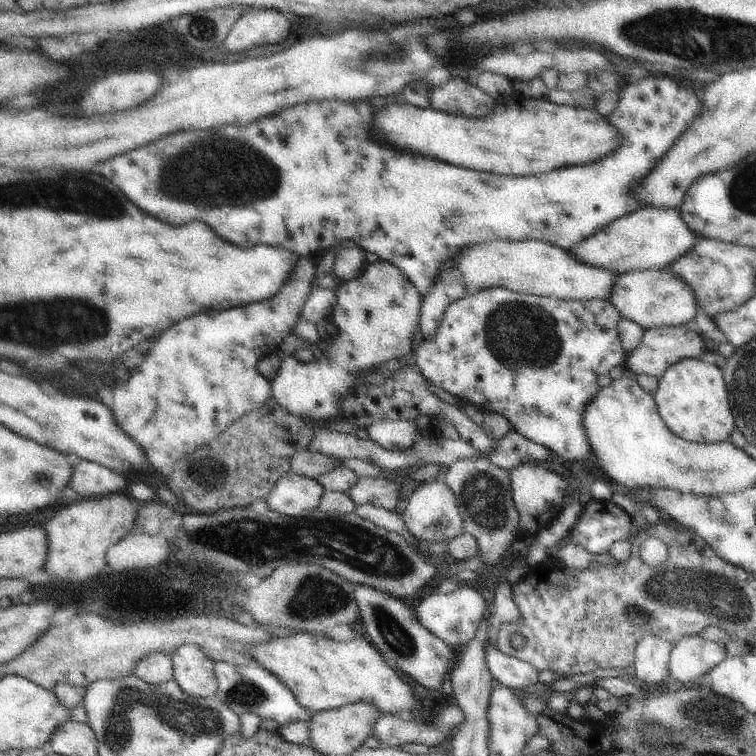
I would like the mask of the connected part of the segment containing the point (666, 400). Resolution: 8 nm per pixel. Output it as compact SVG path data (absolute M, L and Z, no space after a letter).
M688 358L670 366L659 378L654 400L666 426L687 441L700 444L726 442L737 427L730 410L723 370L701 358Z

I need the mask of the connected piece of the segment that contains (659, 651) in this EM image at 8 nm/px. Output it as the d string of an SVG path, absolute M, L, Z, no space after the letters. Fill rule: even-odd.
M648 633L635 646L634 674L639 684L666 683L673 642Z

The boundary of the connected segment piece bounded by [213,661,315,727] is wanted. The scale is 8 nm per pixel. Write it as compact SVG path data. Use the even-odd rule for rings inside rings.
M225 661L213 662L214 677L217 681L217 692L214 697L229 707L236 715L253 713L262 719L271 719L279 727L287 726L295 721L310 721L315 713L303 708L290 688L278 679L276 674L270 673L257 664L232 665Z

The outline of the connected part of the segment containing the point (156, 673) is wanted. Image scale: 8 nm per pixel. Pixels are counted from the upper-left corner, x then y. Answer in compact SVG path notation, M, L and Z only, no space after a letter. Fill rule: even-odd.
M151 653L141 659L133 675L150 685L162 685L173 679L173 658L170 655Z

